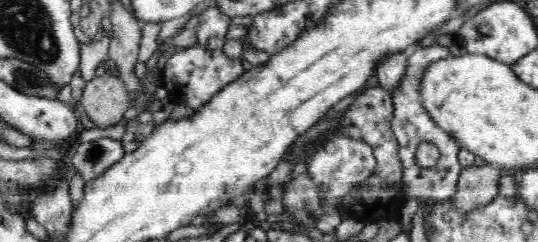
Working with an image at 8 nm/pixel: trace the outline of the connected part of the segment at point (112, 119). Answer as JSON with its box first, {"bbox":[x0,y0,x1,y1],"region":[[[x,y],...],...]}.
{"bbox":[81,71,129,128],"region":[[[106,71],[104,75],[87,81],[81,107],[95,124],[94,128],[107,128],[124,122],[129,96],[123,80]]]}

